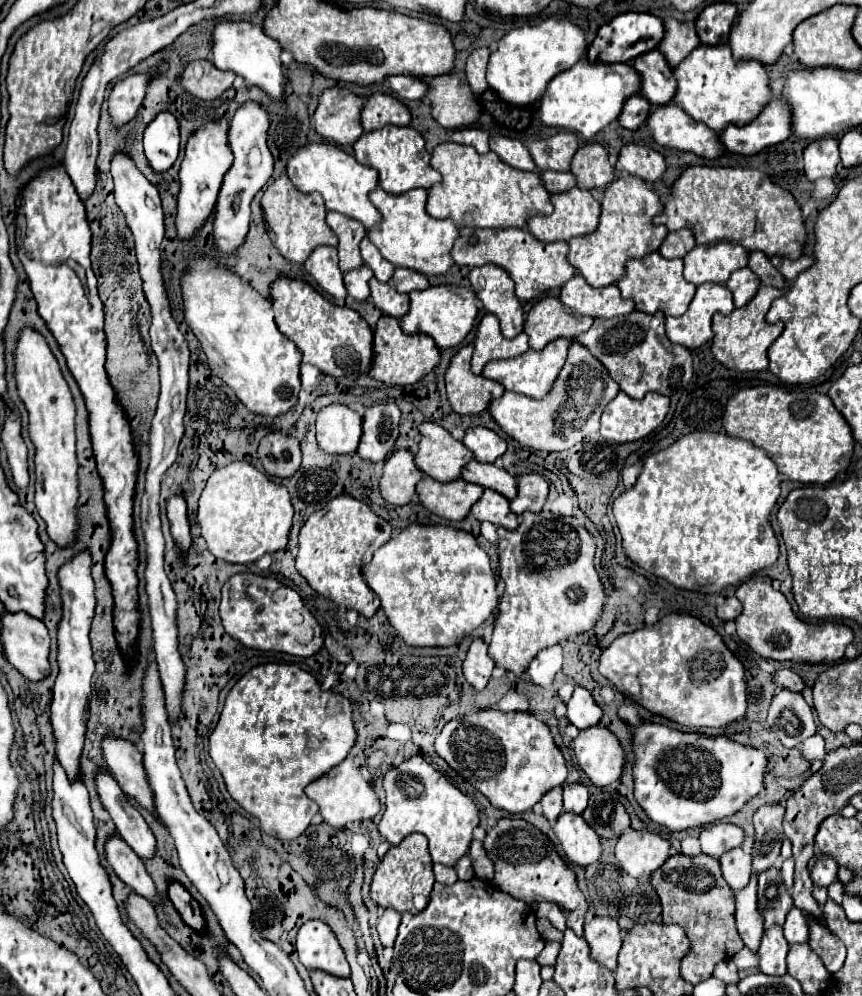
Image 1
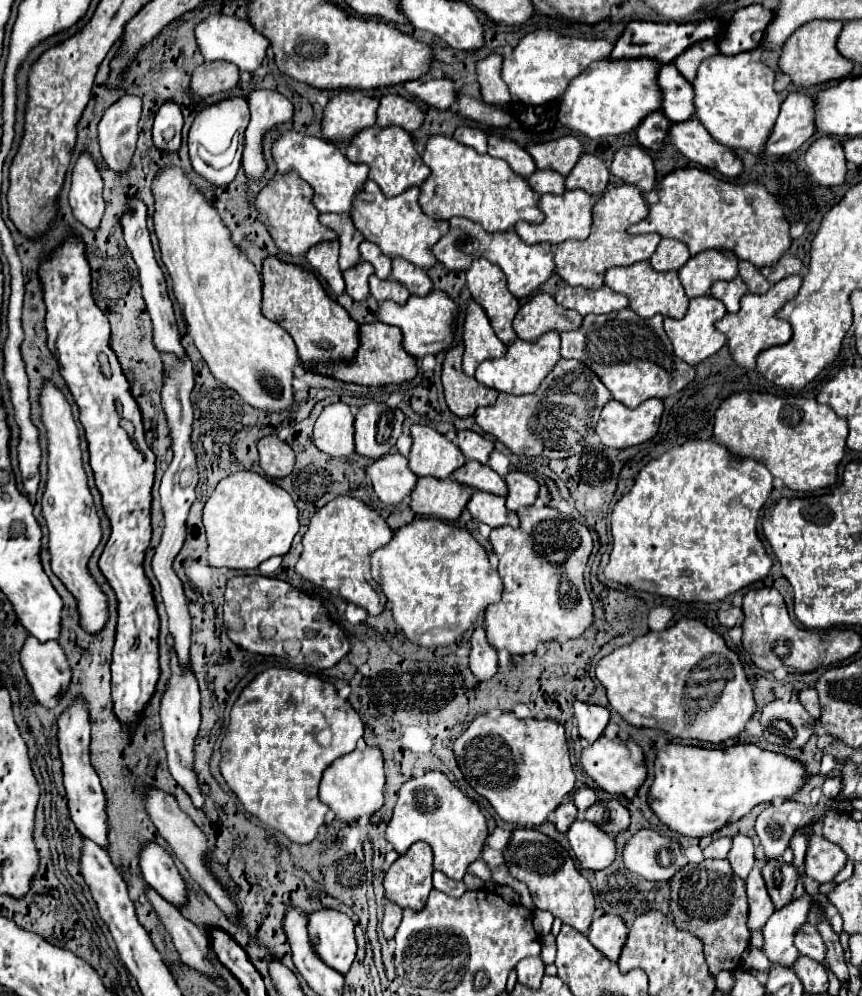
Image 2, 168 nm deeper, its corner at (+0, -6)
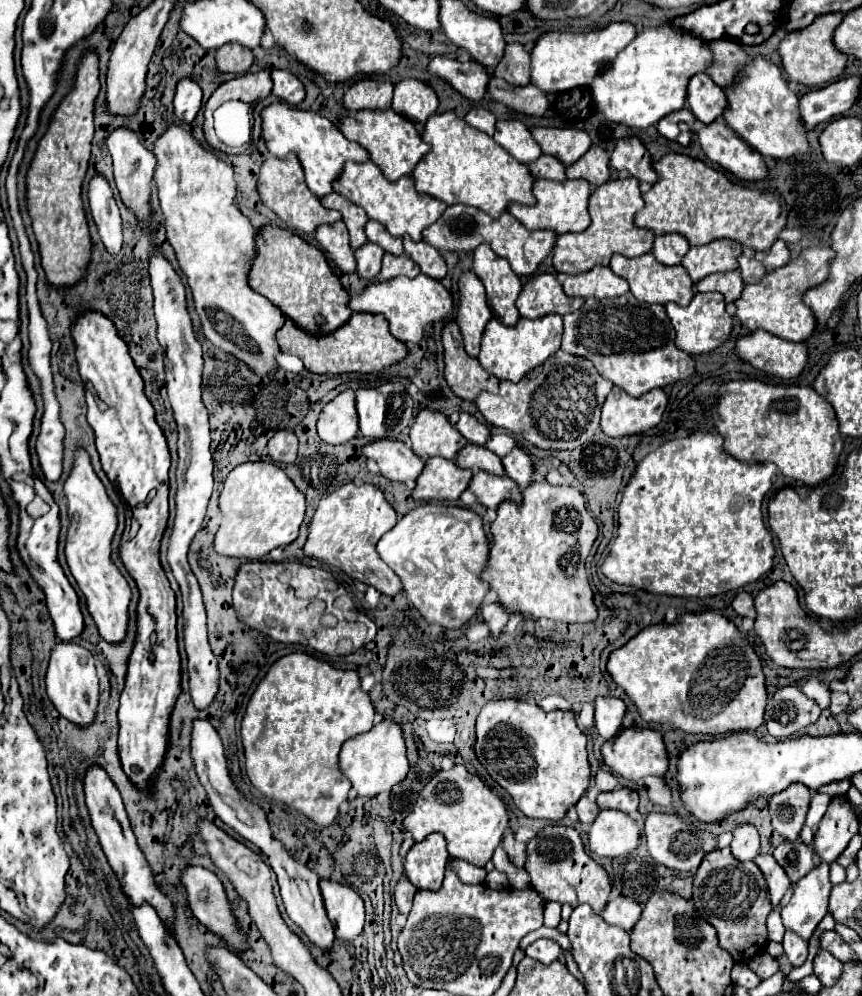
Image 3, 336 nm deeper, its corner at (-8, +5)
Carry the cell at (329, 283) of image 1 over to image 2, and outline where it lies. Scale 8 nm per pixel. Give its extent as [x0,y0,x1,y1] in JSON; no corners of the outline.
[307,240,345,294]

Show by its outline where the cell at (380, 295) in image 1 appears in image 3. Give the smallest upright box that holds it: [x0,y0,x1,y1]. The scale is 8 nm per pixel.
[381,253,421,281]

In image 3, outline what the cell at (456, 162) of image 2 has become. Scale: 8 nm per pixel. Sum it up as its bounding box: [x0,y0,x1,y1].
[413,111,537,219]

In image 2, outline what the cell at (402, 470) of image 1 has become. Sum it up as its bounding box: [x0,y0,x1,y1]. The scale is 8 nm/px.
[365,452,417,504]

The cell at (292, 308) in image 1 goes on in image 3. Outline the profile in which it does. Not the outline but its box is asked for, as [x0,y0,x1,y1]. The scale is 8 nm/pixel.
[249,227,353,335]

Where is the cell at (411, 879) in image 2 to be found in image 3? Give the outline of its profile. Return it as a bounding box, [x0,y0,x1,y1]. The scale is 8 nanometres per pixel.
[403,833,449,891]

